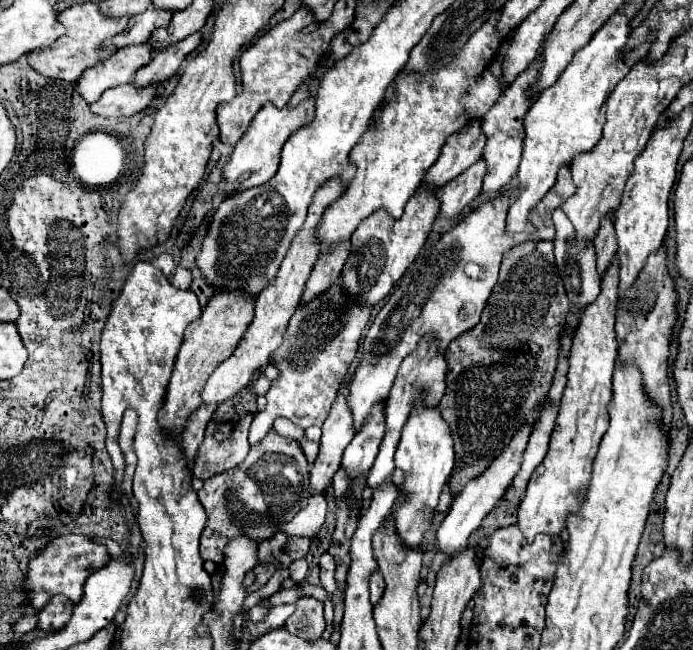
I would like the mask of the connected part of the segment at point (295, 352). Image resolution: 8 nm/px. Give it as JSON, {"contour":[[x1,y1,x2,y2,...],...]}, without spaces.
{"contour":[[339,284,331,286,323,296,311,300,289,320,283,344,273,352,271,364,279,368,279,376,267,392,267,408,259,412,249,428,248,440,255,445,269,432,277,416,285,416,301,428,321,426,329,416,339,384,357,354,361,332,371,316,371,308,361,308,345,298]]}

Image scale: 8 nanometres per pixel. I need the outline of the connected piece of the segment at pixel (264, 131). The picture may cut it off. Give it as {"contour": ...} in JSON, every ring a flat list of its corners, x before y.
{"contour":[[305,100,305,104,299,104,297,108,281,108,281,110,275,108,273,104,265,104,249,124,245,136,235,144,229,162,223,166,223,178,227,182,237,182,243,174,249,174,247,180,239,182,237,190,247,190,271,180,279,168,279,154,285,140,293,132,309,124,313,120,313,112,315,112,315,100]]}

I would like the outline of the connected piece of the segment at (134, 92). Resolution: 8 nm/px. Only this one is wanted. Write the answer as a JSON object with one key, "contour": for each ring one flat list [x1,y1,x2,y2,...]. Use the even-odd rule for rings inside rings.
{"contour":[[133,82,121,84,121,88,109,88,97,102,91,104,91,110,99,116,121,118,133,116,143,110,155,96,157,84,149,84,145,88,137,88]]}

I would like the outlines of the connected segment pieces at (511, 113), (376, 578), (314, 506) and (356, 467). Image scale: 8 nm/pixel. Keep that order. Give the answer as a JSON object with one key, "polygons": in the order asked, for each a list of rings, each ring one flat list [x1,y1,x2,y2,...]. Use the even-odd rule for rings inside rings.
{"polygons":[[[539,56,533,60,533,64,529,64,529,68,525,72,521,72,515,82,507,88,507,92,497,100,497,104,483,116,481,122,481,130,487,136,487,144,483,148,483,160,487,164,487,172,483,178,483,192,493,192,497,194,501,188,507,188,511,178,517,174,517,166,521,162,521,146,523,146,523,116,529,110,529,100,527,100,527,88,529,84,533,84,533,80,537,78,537,68,539,66]],[[375,570,375,572,371,574,371,578,369,578,369,586,371,586,371,604,377,606,379,600,381,600,381,596,383,596,383,588,385,588,379,570]],[[315,494,309,498,309,504,305,508,301,508,299,514,283,526,283,532,287,532,289,536,313,538,325,520,325,512,327,512,325,498,321,494]],[[375,406,371,418,349,442,349,446,345,448,343,460,341,460,341,468,345,470,345,474,351,480,359,478,361,474,365,474,373,466,383,434,385,434,383,406]]]}

